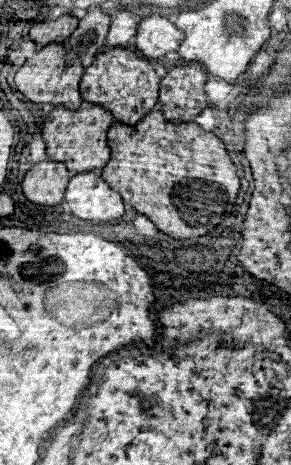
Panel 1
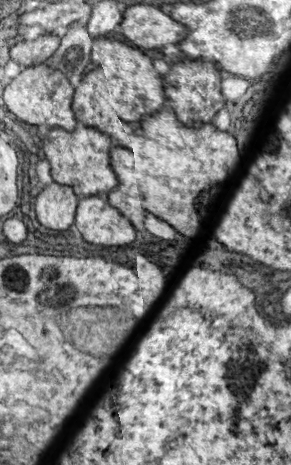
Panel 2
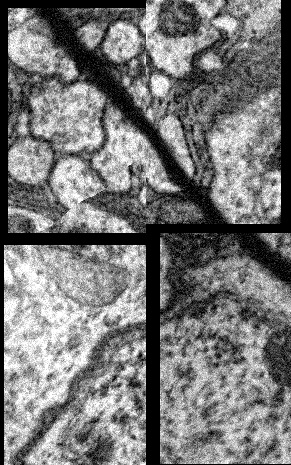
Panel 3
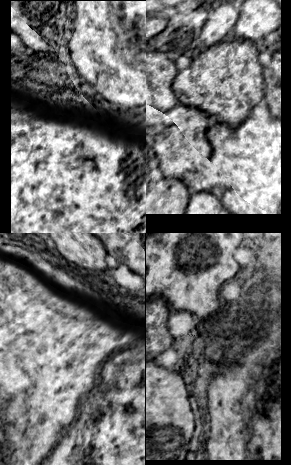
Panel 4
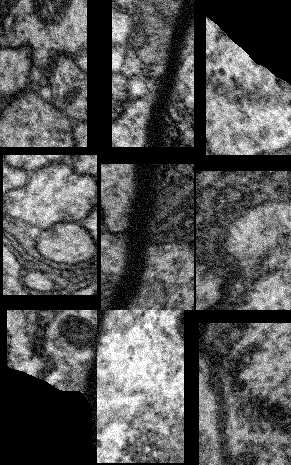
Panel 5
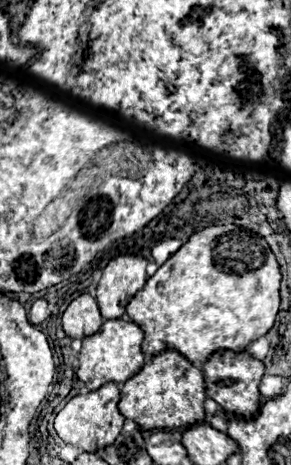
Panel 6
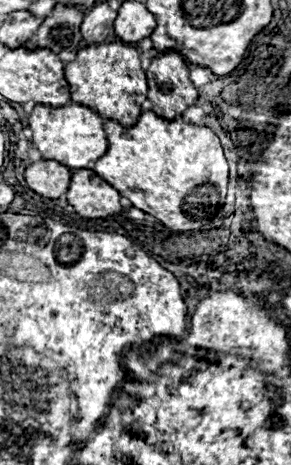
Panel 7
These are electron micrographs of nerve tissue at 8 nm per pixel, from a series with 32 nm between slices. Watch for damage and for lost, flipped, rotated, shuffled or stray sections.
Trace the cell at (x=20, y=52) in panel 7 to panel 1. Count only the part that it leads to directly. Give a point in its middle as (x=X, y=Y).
(x=49, y=76)

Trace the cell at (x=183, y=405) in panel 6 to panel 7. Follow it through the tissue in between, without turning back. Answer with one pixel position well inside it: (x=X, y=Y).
(x=112, y=78)

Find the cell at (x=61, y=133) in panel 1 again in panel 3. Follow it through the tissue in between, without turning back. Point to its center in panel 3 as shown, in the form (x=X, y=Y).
(x=72, y=116)

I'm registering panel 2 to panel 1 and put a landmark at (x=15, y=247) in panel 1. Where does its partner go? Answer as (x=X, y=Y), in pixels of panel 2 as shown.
(x=28, y=274)

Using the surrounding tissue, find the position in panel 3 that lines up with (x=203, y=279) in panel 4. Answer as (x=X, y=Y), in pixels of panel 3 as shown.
(x=180, y=44)

